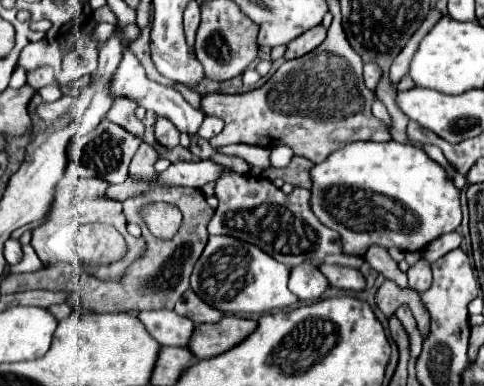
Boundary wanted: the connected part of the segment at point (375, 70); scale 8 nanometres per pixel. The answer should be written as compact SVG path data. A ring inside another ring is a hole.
M375 63L373 65L365 65L365 69L363 69L363 79L365 79L365 85L373 91L375 89L375 85L377 85L377 81L379 81L379 67L375 67Z

